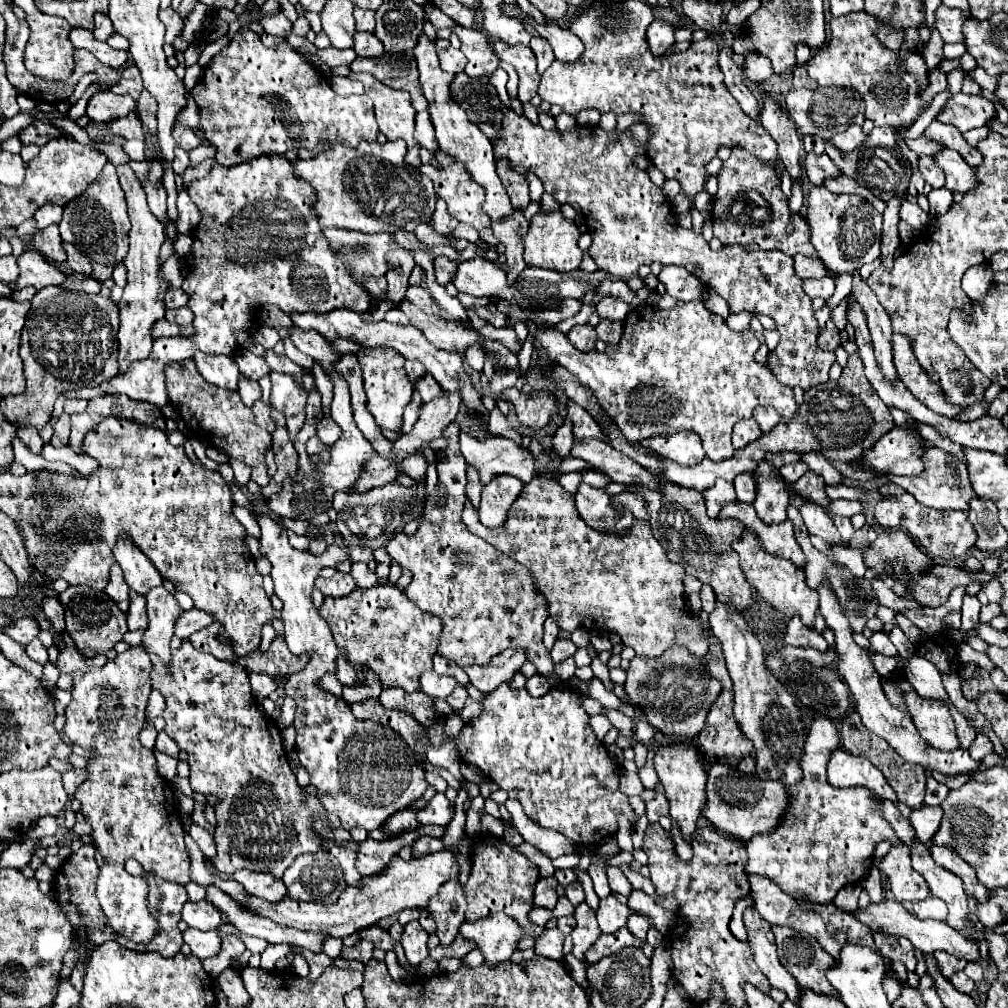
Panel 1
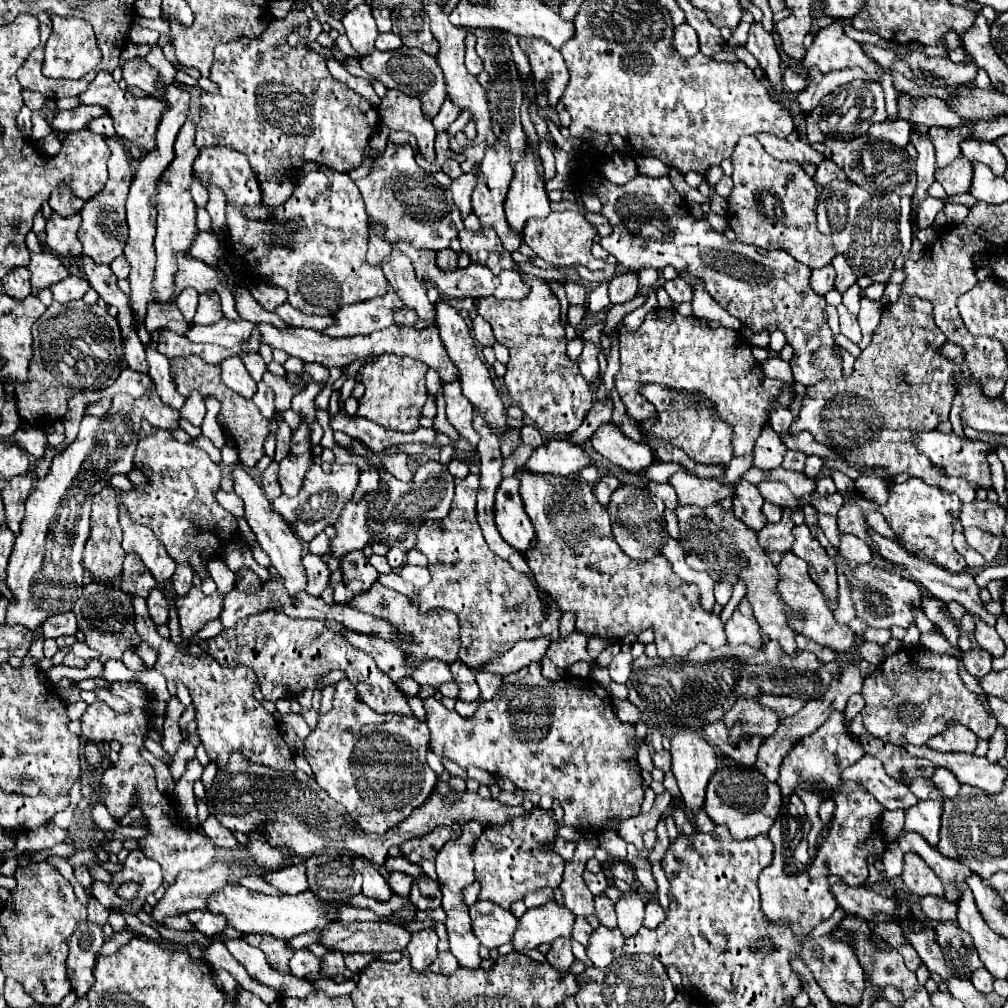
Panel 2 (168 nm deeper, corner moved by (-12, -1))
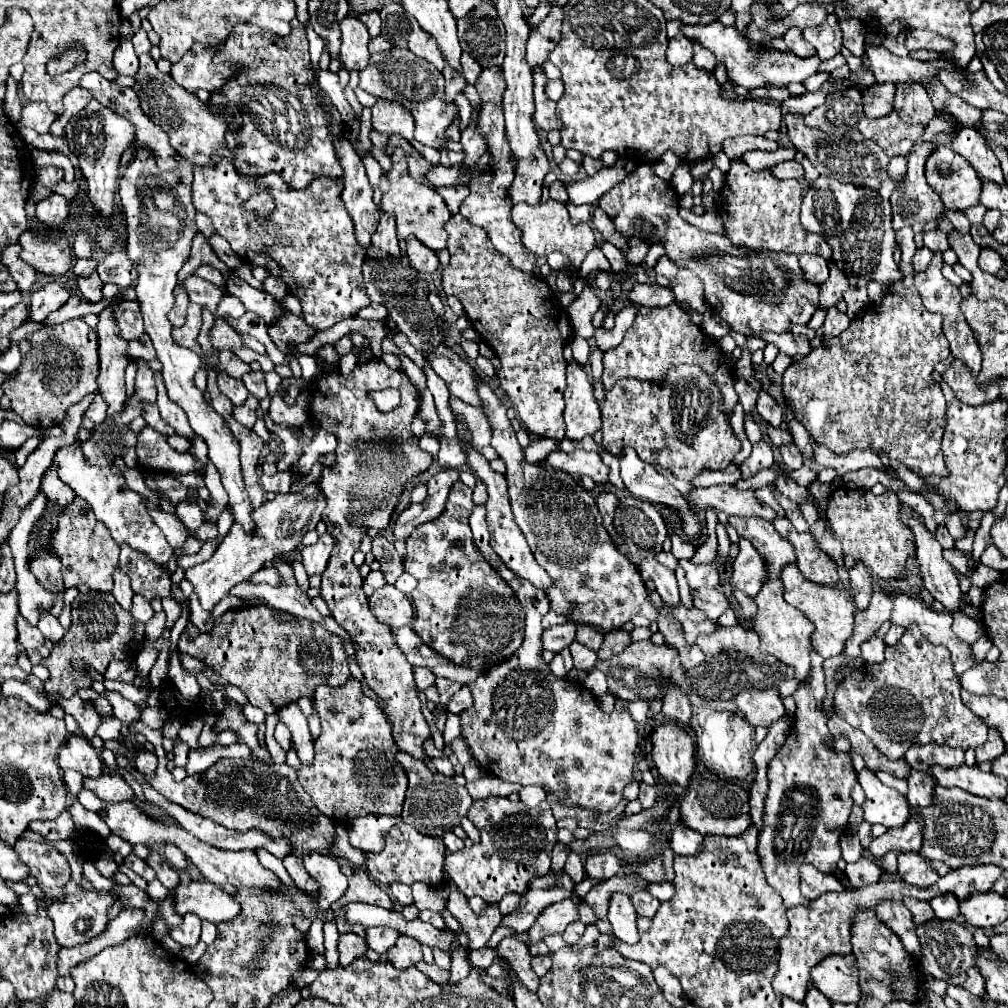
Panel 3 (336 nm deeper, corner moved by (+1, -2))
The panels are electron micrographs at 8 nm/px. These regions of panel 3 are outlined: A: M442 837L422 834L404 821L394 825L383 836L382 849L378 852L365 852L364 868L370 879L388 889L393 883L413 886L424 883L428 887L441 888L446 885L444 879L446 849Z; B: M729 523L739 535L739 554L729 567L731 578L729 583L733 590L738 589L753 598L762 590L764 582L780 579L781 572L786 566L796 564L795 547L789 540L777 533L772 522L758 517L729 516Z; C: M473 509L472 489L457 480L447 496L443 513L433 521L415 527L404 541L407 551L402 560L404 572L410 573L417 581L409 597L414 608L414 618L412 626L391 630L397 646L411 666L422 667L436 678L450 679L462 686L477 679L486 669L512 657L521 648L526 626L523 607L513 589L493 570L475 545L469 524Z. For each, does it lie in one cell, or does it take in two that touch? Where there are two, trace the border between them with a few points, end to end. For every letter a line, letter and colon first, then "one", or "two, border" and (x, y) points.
A: one
B: two, border (740, 538), (746, 538), (764, 560), (764, 581)
C: two, border (412, 626), (411, 628), (427, 644), (453, 665), (468, 669), (484, 670)

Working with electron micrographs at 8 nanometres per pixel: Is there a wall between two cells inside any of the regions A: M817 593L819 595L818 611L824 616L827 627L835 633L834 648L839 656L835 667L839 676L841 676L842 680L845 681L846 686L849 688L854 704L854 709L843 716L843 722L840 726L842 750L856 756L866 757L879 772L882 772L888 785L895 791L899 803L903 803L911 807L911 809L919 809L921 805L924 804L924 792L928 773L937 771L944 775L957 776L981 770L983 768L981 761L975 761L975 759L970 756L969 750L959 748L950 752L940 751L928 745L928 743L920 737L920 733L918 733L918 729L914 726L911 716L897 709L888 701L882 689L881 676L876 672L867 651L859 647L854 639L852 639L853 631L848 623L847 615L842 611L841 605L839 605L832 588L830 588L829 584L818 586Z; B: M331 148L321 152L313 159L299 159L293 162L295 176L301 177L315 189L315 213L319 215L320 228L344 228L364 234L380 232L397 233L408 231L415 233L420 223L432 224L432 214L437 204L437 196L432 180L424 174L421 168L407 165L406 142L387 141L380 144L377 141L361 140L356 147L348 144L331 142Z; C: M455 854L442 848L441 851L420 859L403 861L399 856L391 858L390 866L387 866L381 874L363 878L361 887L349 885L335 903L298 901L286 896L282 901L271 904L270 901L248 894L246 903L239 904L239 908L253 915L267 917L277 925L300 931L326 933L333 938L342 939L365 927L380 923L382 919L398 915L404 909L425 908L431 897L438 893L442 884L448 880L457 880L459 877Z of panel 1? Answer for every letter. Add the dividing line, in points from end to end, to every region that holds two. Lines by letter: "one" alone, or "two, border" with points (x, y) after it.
A: two, border (854, 708), (861, 722), (869, 730), (881, 737), (905, 760), (918, 763), (927, 773)
B: one
C: one

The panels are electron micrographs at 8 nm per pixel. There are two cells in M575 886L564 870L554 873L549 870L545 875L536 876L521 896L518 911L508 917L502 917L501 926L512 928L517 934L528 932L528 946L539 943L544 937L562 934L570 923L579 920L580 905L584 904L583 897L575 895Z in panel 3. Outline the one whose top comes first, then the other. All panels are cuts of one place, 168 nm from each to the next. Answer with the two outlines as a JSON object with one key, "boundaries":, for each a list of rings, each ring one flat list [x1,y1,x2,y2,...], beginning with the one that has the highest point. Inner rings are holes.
{"boundaries":[[[549,870,545,875,536,876,521,896,518,911,508,917,502,917,501,926,512,928,517,934,528,932,543,909,574,896,575,886,564,870,554,873]],[[574,895,543,909,528,930,528,946,539,943,544,937,562,934,570,923,579,920,582,904,584,904,583,897]]]}

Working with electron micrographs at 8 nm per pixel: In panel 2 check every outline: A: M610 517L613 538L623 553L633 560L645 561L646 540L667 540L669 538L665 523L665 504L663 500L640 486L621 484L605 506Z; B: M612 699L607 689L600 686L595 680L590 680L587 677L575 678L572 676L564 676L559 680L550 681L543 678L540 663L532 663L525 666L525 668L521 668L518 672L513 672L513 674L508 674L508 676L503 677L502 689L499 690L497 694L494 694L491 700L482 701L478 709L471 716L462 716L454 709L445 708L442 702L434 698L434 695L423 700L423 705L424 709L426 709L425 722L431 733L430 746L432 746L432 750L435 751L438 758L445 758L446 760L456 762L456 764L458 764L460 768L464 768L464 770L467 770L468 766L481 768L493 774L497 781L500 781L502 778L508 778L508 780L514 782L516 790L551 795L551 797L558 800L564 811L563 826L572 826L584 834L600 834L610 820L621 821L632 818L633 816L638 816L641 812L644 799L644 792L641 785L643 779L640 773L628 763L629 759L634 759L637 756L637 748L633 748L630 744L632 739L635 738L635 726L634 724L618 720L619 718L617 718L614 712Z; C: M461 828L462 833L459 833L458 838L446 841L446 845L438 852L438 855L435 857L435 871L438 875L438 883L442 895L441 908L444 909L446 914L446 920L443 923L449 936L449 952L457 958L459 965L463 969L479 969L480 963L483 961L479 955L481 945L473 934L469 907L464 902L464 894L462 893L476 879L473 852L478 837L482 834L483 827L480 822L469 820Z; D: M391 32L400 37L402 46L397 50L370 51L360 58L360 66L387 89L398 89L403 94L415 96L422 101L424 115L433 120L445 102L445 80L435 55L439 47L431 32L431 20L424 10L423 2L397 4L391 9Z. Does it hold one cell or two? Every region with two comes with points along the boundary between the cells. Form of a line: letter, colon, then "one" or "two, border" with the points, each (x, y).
A: one
B: one
C: one
D: two, border (403, 45), (417, 47), (434, 56)

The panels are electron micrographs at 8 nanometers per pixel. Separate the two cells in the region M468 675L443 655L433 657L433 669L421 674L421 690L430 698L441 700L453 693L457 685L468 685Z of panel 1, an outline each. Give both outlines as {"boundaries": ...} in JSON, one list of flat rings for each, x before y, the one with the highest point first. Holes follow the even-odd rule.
{"boundaries":[[[436,654,433,657,433,670,437,671,439,674,452,677,459,685,468,685,469,678,468,675,460,668,456,663,446,659,443,655]],[[433,669,421,674,421,690,433,699,445,699,454,692,457,685,459,684,452,677,439,674]]]}

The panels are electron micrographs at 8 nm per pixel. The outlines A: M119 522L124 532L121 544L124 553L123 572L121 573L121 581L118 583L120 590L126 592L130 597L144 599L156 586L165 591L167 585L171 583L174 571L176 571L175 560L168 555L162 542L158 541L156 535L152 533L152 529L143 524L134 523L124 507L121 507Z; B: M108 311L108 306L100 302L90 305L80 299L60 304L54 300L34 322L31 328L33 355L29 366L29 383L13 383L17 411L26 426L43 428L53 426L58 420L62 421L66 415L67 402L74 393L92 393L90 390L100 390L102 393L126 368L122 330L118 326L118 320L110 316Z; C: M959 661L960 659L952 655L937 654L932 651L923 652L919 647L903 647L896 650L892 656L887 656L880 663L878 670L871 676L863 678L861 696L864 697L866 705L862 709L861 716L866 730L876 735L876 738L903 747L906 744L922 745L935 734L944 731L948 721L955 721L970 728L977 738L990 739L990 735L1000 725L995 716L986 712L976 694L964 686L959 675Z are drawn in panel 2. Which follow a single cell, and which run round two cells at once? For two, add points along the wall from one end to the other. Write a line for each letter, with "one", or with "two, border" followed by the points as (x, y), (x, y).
A: two, border (124, 555), (130, 552), (134, 553), (156, 585)
B: one
C: one

